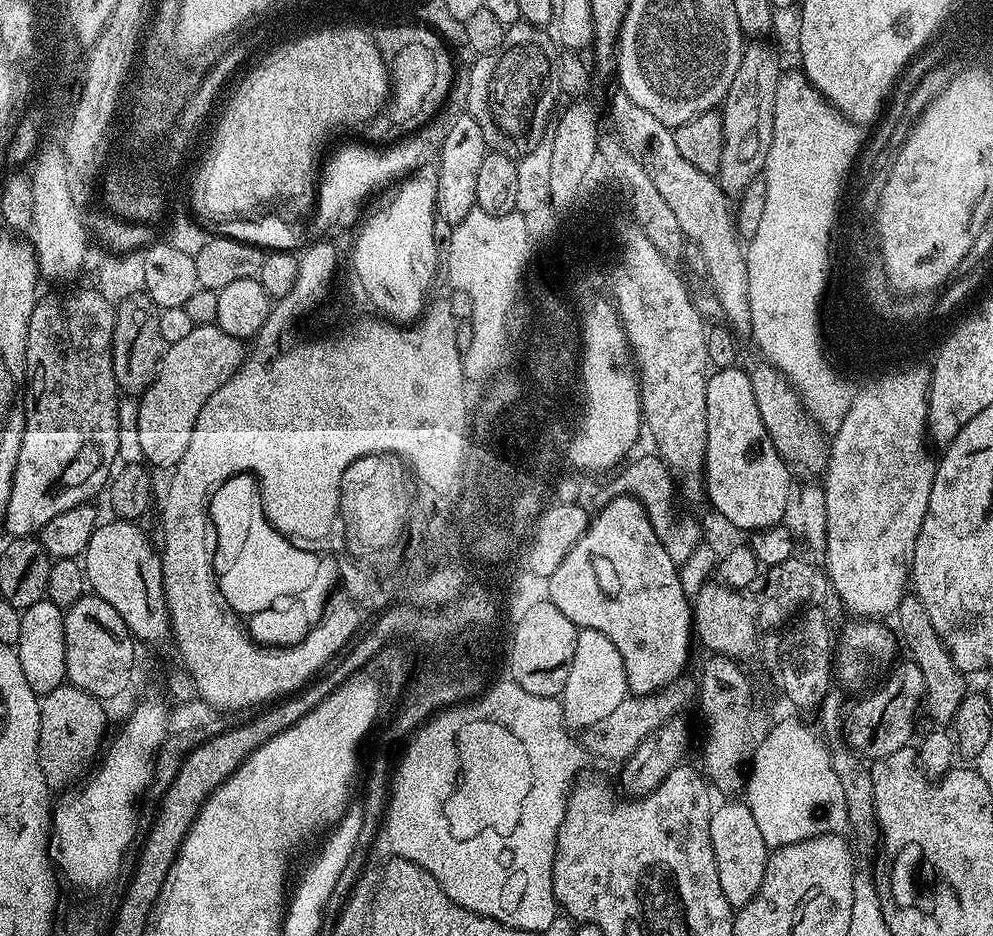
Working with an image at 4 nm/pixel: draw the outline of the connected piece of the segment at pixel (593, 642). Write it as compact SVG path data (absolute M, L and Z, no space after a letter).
M579 629L578 646L574 646L574 662L570 666L570 678L566 678L562 697L565 725L576 730L594 726L594 722L602 722L602 718L614 714L629 694L626 666L622 666L618 646L614 646L606 634L598 634L598 630Z

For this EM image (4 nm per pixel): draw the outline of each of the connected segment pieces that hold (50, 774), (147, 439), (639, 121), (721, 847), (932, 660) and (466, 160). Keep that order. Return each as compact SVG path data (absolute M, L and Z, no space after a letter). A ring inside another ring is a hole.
M67 682L50 690L40 700L38 762L42 766L42 774L49 789L67 789L75 785L93 767L106 740L104 731L108 728L108 716L104 713L104 708L105 705L95 696L86 694L86 690L75 688Z
M207 324L201 328L194 326L190 334L182 338L182 342L174 342L165 347L164 357L160 360L160 369L156 371L154 382L139 397L138 443L142 445L145 461L153 469L171 470L178 462L182 462L182 454L186 454L194 422L198 422L198 414L202 414L202 406L206 406L212 395L244 365L245 355L245 341L226 334L226 330L216 327L215 324Z
M617 91L617 96L612 100L612 120L616 123L615 135L618 137L625 150L634 159L642 164L643 170L653 179L654 185L658 188L658 193L665 198L667 205L673 210L678 218L678 226L681 227L683 235L689 241L696 243L696 248L700 251L700 256L704 259L704 266L708 272L707 281L713 288L720 306L724 312L723 317L727 323L737 332L747 333L751 329L752 318L749 306L749 268L747 255L743 250L741 241L735 231L730 206L728 208L727 197L722 192L717 179L707 172L698 170L696 166L690 166L686 158L678 151L678 144L673 129L668 128L654 114L649 114L647 110L642 110L638 102L634 102L624 91Z
M736 798L724 803L728 804L712 809L710 842L714 846L714 866L718 866L718 882L722 886L722 894L726 894L726 902L730 902L733 909L737 910L746 906L758 894L770 849L763 841L748 806Z
M906 594L902 602L898 602L894 613L895 631L899 639L908 647L907 655L922 670L922 682L924 683L923 707L928 708L928 712L937 720L937 725L948 726L956 719L958 706L964 700L966 687L964 688L965 673L961 672L958 666L950 658L942 638L938 638L938 630L930 622L930 614L926 611L926 606L922 606L922 598L915 594Z
M457 115L446 134L446 142L442 142L436 168L436 215L450 226L460 224L462 218L466 218L466 214L470 214L476 207L474 189L478 183L478 169L482 167L485 151L482 126L478 126L478 122L470 115Z

